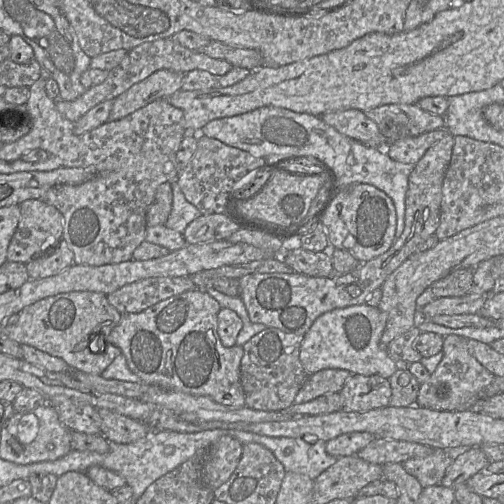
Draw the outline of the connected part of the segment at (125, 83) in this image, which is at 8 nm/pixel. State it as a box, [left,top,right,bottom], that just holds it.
[55,38,233,123]

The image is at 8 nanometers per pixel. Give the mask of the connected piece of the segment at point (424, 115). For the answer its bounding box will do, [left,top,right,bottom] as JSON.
[364,104,445,136]

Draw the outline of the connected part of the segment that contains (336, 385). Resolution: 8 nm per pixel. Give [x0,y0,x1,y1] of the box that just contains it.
[293,369,351,404]

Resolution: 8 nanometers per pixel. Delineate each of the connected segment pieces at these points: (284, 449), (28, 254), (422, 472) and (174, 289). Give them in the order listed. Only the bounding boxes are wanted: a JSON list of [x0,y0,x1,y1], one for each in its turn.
[[226,430,337,480],[7,199,64,264],[403,449,456,488],[106,277,196,314]]

